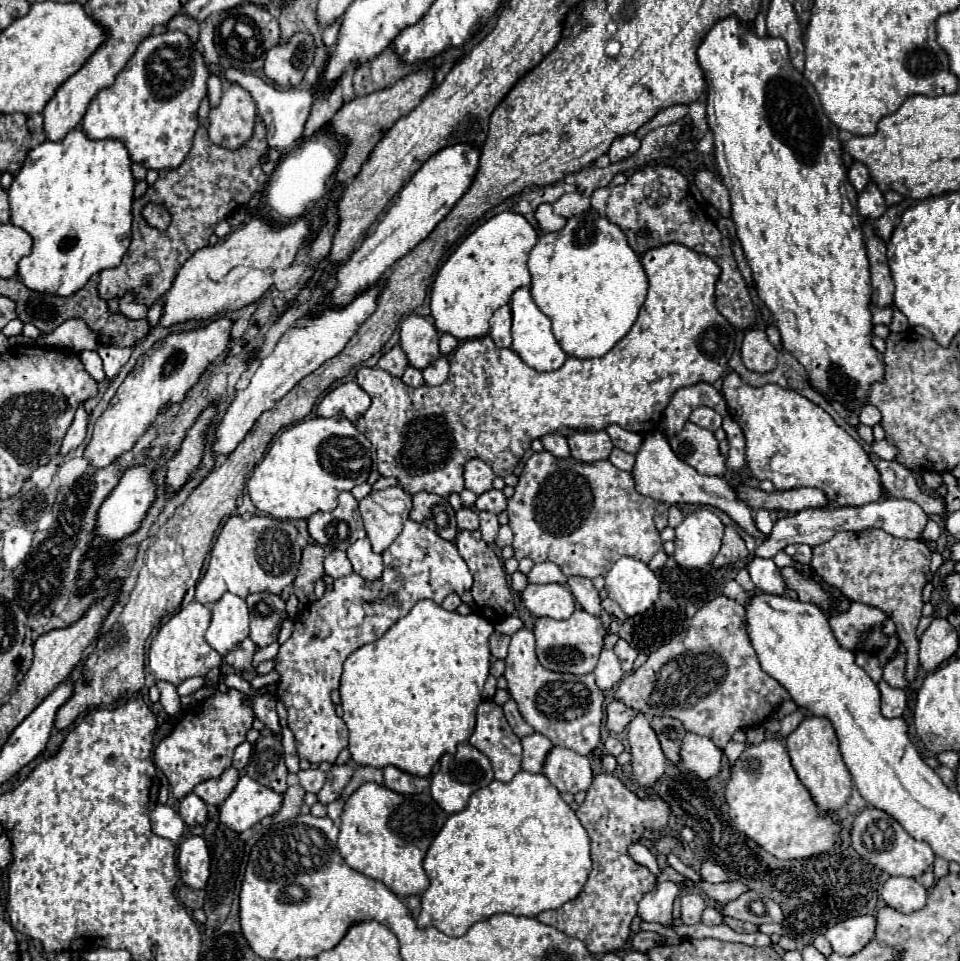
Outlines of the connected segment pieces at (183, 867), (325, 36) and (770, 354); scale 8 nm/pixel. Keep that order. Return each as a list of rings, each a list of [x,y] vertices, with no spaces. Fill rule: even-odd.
[[[188,837],[178,849],[178,869],[182,881],[192,889],[204,889],[210,877],[210,853],[202,837]]]
[[[332,23],[330,27],[326,27],[326,29],[322,31],[322,41],[324,41],[324,47],[326,47],[326,53],[328,53],[328,55],[330,55],[330,51],[332,51],[334,45],[336,45],[338,29],[340,29],[340,23]]]
[[[750,329],[742,341],[742,363],[756,373],[768,373],[776,367],[778,351],[770,345],[768,337],[760,329]]]

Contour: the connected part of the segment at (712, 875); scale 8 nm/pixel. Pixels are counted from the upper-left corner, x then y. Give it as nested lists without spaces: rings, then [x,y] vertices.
[[[714,861],[702,863],[700,873],[702,873],[702,877],[704,877],[708,883],[724,883],[724,881],[728,881],[726,871],[724,871],[718,863],[714,863]]]

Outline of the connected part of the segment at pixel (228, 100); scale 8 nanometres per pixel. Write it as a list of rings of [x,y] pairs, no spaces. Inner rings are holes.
[[[230,83],[220,99],[220,105],[210,109],[210,141],[228,149],[242,147],[252,137],[254,117],[256,105],[250,93],[246,93],[240,85]]]

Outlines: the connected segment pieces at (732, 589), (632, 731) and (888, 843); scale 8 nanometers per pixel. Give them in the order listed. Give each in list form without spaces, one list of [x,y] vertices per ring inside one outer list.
[[[728,581],[726,583],[724,595],[730,597],[730,599],[734,599],[734,601],[738,601],[740,605],[746,605],[746,591],[740,585],[736,585],[736,581]]]
[[[638,713],[628,725],[628,743],[632,747],[632,775],[640,787],[652,787],[666,769],[666,757],[650,721]]]
[[[866,807],[856,815],[852,823],[852,847],[862,859],[870,861],[874,867],[882,869],[888,875],[920,879],[920,875],[934,863],[934,853],[928,843],[910,837],[896,819],[876,807]]]

